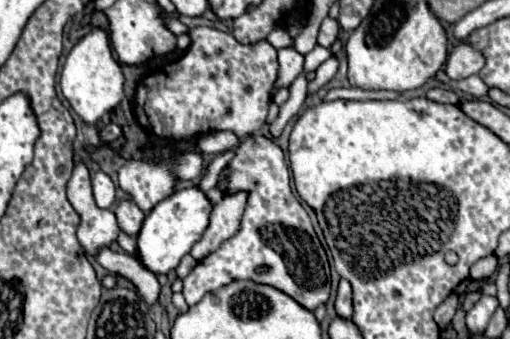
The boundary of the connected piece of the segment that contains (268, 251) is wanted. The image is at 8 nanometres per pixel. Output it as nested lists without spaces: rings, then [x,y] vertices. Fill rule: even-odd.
[[[248,136],[236,148],[236,158],[230,162],[230,176],[222,182],[226,192],[248,190],[248,204],[242,216],[242,226],[236,236],[226,240],[216,252],[200,260],[196,268],[182,280],[184,298],[190,306],[198,304],[208,292],[214,292],[234,280],[252,280],[268,284],[292,296],[308,310],[324,304],[330,296],[330,266],[324,248],[320,246],[312,222],[290,190],[290,172],[282,150],[272,138]],[[268,264],[272,270],[256,274],[256,268]]]

